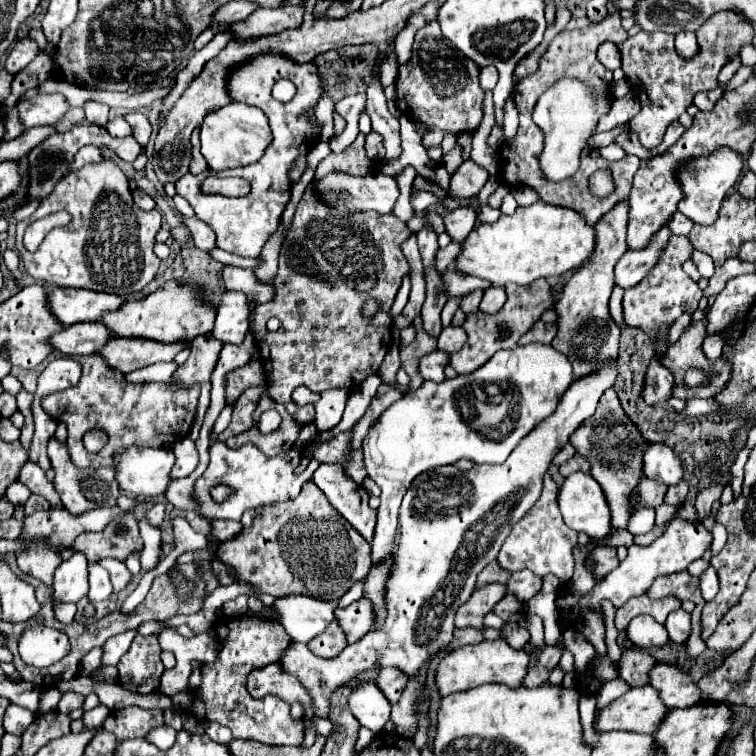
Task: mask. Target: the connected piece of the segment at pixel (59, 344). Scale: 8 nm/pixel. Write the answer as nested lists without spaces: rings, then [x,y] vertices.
[[[82,322],[82,324],[72,324],[62,328],[60,332],[52,334],[48,338],[48,344],[66,354],[96,354],[100,344],[110,340],[110,332],[106,332],[106,326],[100,322]]]

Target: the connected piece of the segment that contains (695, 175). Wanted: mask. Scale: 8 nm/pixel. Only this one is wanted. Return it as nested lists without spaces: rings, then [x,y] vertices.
[[[720,146],[710,156],[698,156],[698,158],[692,158],[690,162],[682,164],[676,170],[676,178],[678,178],[682,192],[684,192],[684,198],[678,204],[678,212],[688,216],[696,224],[702,224],[702,226],[714,224],[714,218],[718,218],[718,210],[720,210],[722,200],[728,196],[728,192],[732,190],[732,186],[740,178],[742,164],[744,164],[742,154],[728,148],[728,146]]]

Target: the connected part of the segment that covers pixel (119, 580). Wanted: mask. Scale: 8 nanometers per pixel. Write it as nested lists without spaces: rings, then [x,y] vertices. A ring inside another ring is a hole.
[[[104,558],[104,560],[100,560],[98,564],[100,564],[102,568],[108,570],[108,574],[110,574],[110,582],[112,582],[112,586],[114,586],[114,592],[120,592],[122,588],[126,588],[126,584],[130,582],[132,574],[130,574],[130,570],[126,568],[126,564],[124,564],[122,560]]]

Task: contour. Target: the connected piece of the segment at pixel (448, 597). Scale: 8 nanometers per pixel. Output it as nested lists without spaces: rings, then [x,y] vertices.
[[[618,358],[606,360],[598,372],[588,376],[576,378],[570,388],[560,398],[556,412],[542,420],[534,432],[518,442],[506,462],[502,464],[476,464],[474,468],[462,472],[456,466],[442,466],[430,472],[422,472],[418,480],[414,480],[402,500],[400,506],[400,528],[398,528],[398,548],[392,556],[392,572],[386,580],[386,620],[380,628],[368,632],[360,642],[348,644],[342,654],[334,660],[314,656],[306,644],[290,644],[282,654],[282,666],[286,672],[294,674],[302,684],[306,684],[312,700],[314,700],[314,714],[328,718],[328,700],[334,688],[340,688],[354,680],[360,672],[372,668],[374,664],[380,666],[396,666],[402,668],[408,676],[414,676],[418,668],[434,654],[438,654],[440,646],[448,644],[454,632],[454,616],[456,610],[470,600],[478,574],[498,556],[500,546],[510,534],[510,528],[534,506],[538,500],[538,492],[542,492],[542,472],[550,468],[554,454],[568,442],[570,434],[588,420],[604,390],[612,388],[618,376]]]

